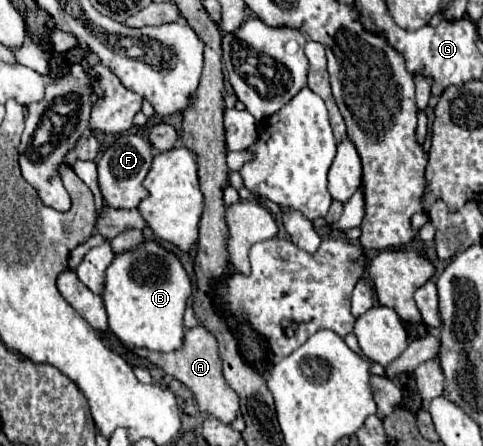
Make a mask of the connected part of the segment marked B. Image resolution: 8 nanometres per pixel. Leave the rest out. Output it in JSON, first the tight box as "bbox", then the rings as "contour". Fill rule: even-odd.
{"bbox":[103,240,193,352],"contour":[[[143,240],[137,248],[115,254],[105,272],[103,306],[111,332],[125,344],[159,352],[181,348],[185,326],[183,314],[193,286],[177,254],[165,250],[155,240]]]}

